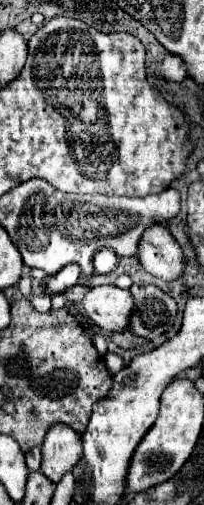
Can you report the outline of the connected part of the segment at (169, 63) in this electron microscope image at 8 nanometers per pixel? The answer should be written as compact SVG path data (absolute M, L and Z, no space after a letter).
M168 53L162 63L162 77L168 81L182 81L188 77L188 69L182 57Z

